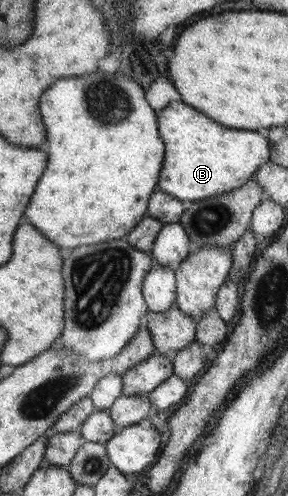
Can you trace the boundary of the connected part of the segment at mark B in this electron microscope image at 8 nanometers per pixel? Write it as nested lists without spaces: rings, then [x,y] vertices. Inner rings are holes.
[[[171,101],[156,115],[164,144],[159,188],[177,200],[201,200],[231,192],[243,186],[260,166],[270,161],[269,139],[256,131],[228,128],[183,102]]]

